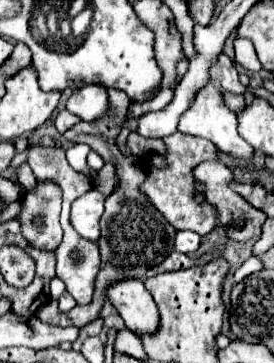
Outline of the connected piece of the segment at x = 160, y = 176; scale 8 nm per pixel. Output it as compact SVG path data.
M176 132L172 136L168 136L166 140L168 146L168 168L164 170L156 170L156 168L146 168L148 170L148 178L146 182L140 186L142 192L148 196L148 200L164 214L164 218L176 228L176 230L194 230L200 236L206 236L214 230L216 226L216 210L212 204L204 202L204 204L196 204L192 200L194 194L194 176L192 176L192 168L200 162L206 160L218 160L216 154L216 146L204 138L196 138L196 136L186 136L182 132Z

